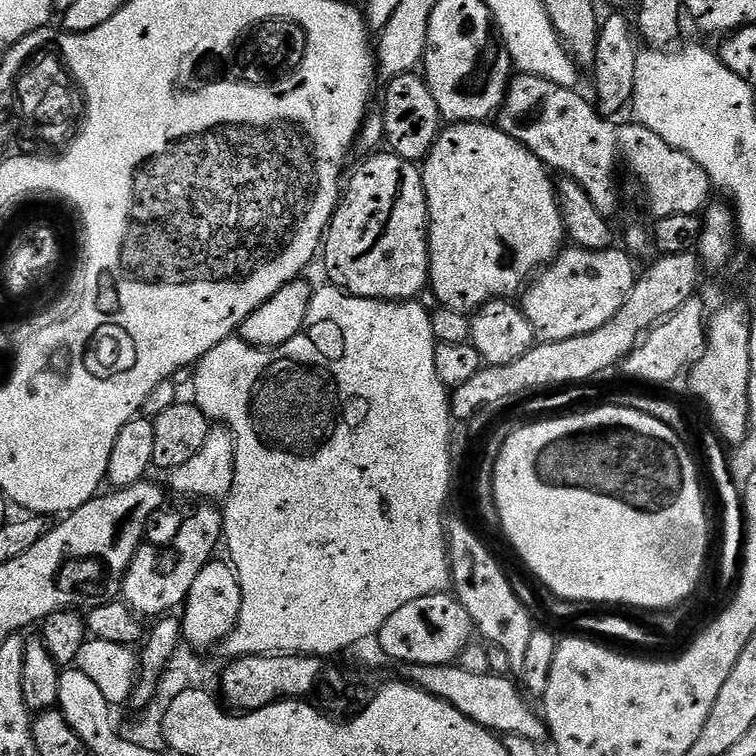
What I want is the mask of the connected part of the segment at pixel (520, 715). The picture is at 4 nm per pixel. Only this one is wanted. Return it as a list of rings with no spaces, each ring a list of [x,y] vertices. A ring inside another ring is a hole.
[[[459,663],[442,666],[406,664],[403,665],[402,672],[404,672],[403,679],[407,683],[454,706],[454,710],[466,714],[466,718],[470,718],[478,726],[488,729],[493,734],[504,736],[518,734],[522,738],[530,738],[537,742],[545,739],[546,725],[541,713],[537,709],[535,712],[528,705],[529,697],[521,691],[515,679],[508,676],[494,676],[491,672],[470,674],[470,670],[462,670]]]

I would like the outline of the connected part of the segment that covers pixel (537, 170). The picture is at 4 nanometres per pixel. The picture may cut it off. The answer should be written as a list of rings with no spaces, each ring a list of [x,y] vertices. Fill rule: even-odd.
[[[449,123],[447,126],[441,127],[440,137],[434,142],[430,154],[422,161],[422,175],[424,193],[428,203],[428,282],[430,291],[438,294],[438,302],[443,307],[471,314],[491,300],[515,297],[515,292],[519,293],[541,269],[551,264],[565,247],[564,219],[560,213],[560,204],[556,201],[556,185],[549,169],[529,148],[519,144],[514,137],[503,132],[495,123]]]

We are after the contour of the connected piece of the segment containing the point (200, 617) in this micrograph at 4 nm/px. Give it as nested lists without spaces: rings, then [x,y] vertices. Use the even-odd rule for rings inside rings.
[[[213,558],[206,566],[202,566],[202,574],[194,578],[194,586],[190,586],[190,594],[182,605],[183,643],[201,654],[207,653],[207,648],[215,649],[221,640],[228,637],[230,630],[234,630],[238,614],[242,610],[242,590],[236,570],[231,563],[221,560]]]

